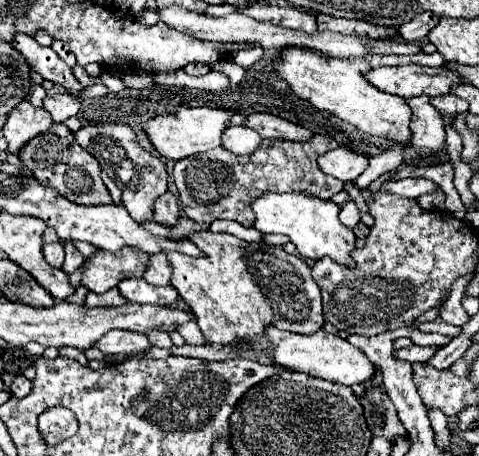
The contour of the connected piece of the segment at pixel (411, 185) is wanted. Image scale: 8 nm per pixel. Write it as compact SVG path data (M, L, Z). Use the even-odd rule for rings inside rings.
M404 178L404 180L396 180L396 182L386 182L384 190L394 192L398 196L406 196L406 198L418 198L422 194L438 190L438 184L434 184L432 180L426 180L426 178Z

